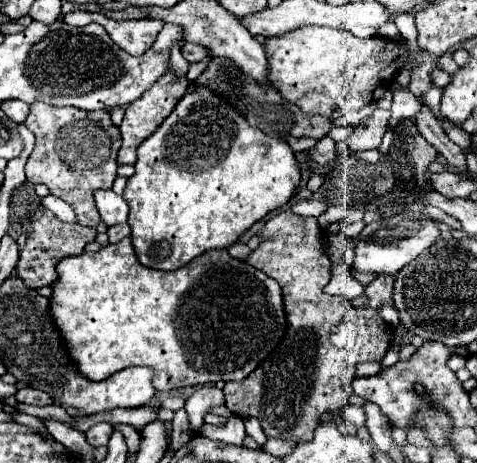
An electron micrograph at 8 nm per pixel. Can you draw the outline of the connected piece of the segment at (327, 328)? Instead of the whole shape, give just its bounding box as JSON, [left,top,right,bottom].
[223,211,393,443]

